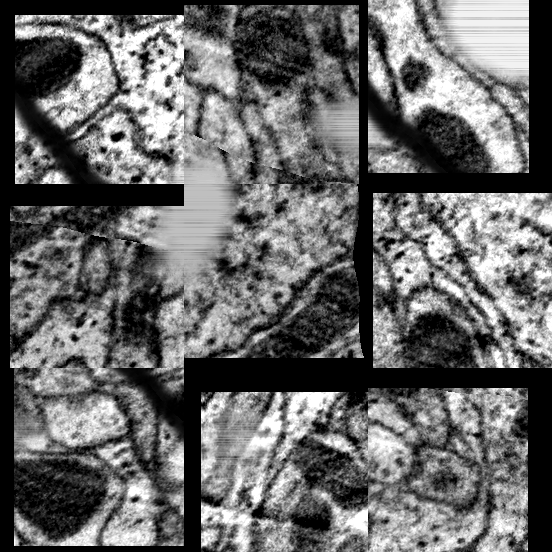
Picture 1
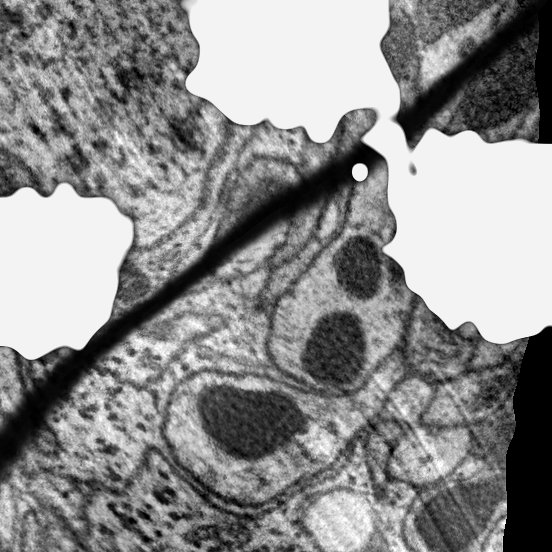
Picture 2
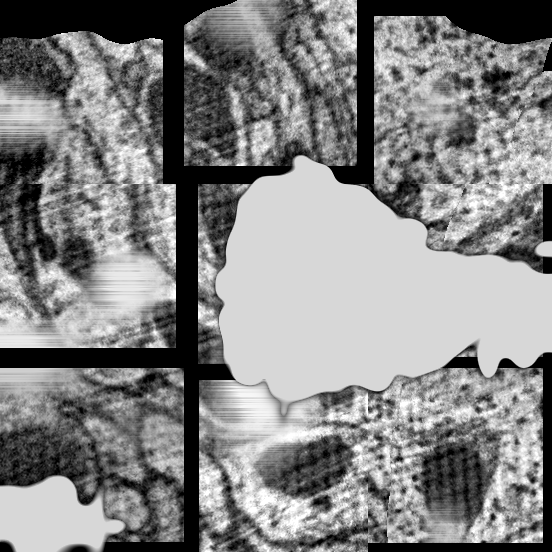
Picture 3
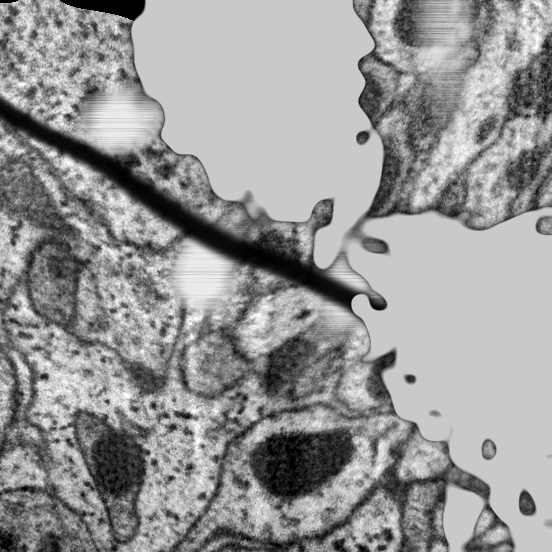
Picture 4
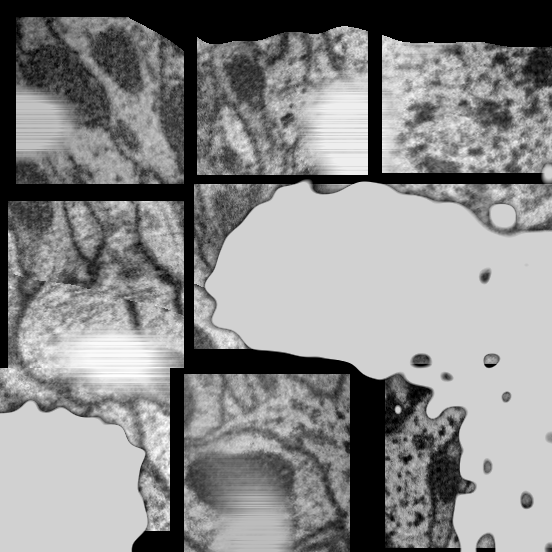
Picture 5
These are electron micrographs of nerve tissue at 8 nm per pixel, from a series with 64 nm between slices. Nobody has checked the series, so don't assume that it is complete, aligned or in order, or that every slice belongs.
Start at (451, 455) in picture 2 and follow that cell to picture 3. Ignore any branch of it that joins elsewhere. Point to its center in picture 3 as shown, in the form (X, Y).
(122, 506)

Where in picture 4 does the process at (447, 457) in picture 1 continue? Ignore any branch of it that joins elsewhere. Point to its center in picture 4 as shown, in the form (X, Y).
(208, 369)

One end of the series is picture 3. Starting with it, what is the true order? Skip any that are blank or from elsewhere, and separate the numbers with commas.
3, 4, 5, 1, 2

